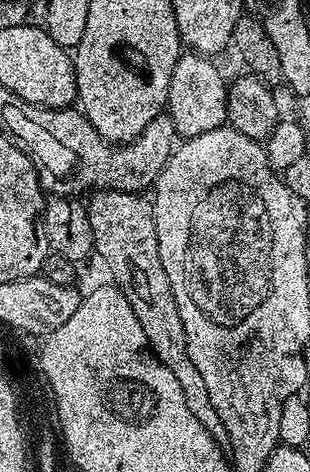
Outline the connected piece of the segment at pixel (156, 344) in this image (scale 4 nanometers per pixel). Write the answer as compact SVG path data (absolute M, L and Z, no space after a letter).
M109 188L96 191L86 201L86 206L89 226L93 226L95 235L95 252L107 263L107 268L115 279L112 280L114 287L122 290L133 306L133 314L137 314L137 322L141 322L141 330L145 330L148 348L167 367L169 374L177 378L177 386L181 386L181 394L185 394L185 406L189 406L193 418L197 418L197 422L205 426L205 430L218 442L220 448L230 449L229 434L221 418L217 418L217 410L213 410L209 389L205 387L197 366L193 366L193 358L189 358L185 326L171 293L169 278L161 266L154 203L146 195L118 192Z

